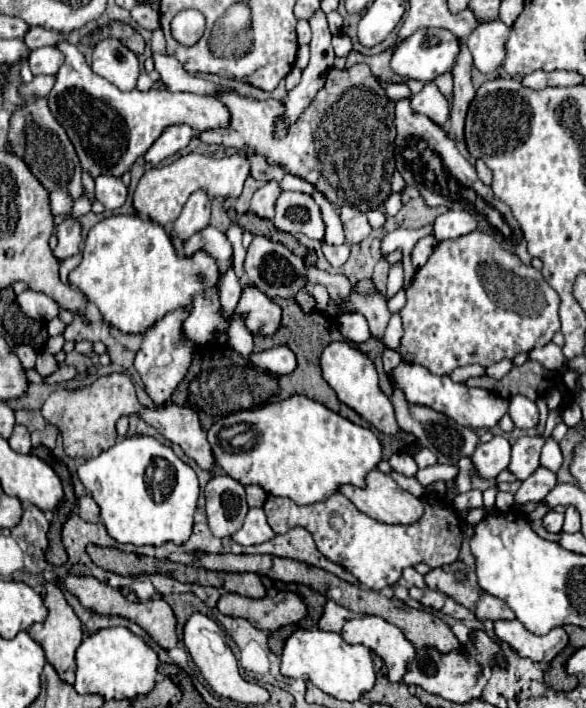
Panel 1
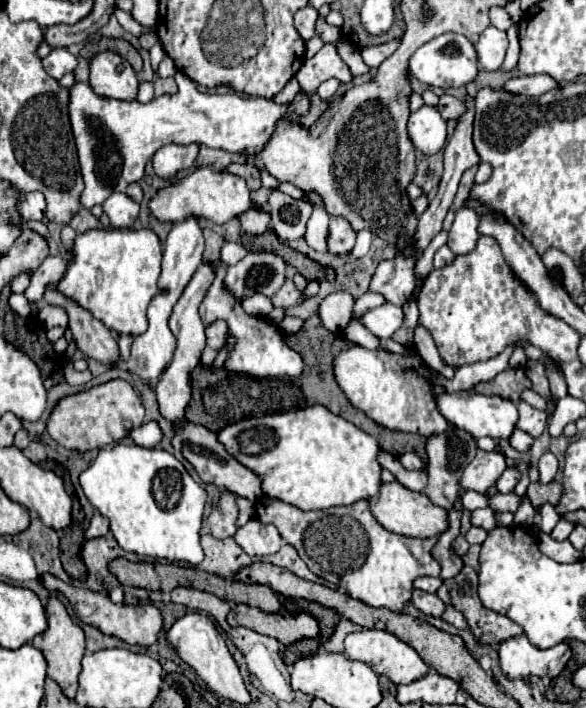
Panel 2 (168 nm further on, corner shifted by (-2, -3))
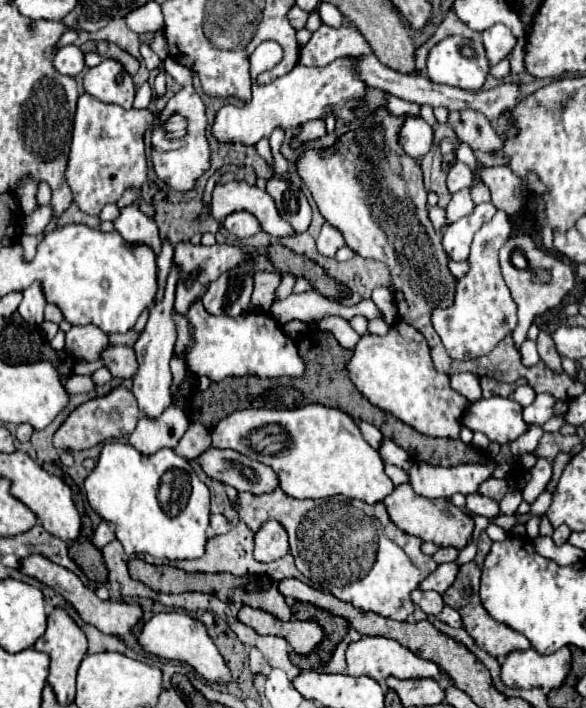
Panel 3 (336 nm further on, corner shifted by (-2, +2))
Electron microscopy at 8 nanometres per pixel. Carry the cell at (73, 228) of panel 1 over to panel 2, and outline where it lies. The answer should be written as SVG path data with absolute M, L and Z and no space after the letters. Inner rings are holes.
M49 256L43 260L43 264L37 268L37 272L31 278L31 286L25 290L25 296L29 298L29 302L39 302L45 286L47 284L55 284L63 278L67 270L67 260L63 256Z

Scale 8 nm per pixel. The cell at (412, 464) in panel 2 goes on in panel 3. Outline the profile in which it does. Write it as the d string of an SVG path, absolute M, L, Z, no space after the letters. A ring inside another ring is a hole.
M383 437L381 445L379 445L379 455L381 455L381 459L383 459L385 463L397 465L397 467L401 467L401 469L405 469L405 471L409 471L409 467L411 467L409 455L407 455L403 449L399 449L399 445L395 445L395 443L393 443L391 439L387 439L387 437Z

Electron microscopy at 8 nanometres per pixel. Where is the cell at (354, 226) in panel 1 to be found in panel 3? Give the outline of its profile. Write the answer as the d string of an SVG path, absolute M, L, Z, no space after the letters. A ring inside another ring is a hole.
M325 223L325 225L321 227L319 237L317 237L317 249L319 249L319 253L325 255L325 257L333 257L335 251L337 251L339 247L343 247L343 245L345 245L343 235L341 235L333 225Z

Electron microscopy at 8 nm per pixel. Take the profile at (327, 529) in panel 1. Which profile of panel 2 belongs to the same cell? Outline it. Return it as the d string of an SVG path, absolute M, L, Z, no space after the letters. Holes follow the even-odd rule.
M263 496L255 502L255 516L265 524L277 526L281 538L297 548L299 556L317 576L341 586L349 596L375 608L381 606L399 612L401 606L411 600L413 580L417 576L439 576L441 572L441 564L431 554L439 536L417 540L393 534L371 516L365 500L359 500L351 506L305 512L291 504ZM365 534L369 542L367 556Z

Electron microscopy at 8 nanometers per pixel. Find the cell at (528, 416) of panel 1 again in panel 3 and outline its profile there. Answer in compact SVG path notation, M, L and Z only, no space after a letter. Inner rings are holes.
M539 393L535 401L523 409L523 419L529 425L543 425L553 417L553 405L557 403L555 397L549 393Z

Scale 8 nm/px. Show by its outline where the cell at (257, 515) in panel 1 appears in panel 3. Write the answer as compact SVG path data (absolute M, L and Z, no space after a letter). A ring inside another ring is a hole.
M267 521L255 533L255 559L261 563L271 563L289 553L287 531L279 525L279 521Z

